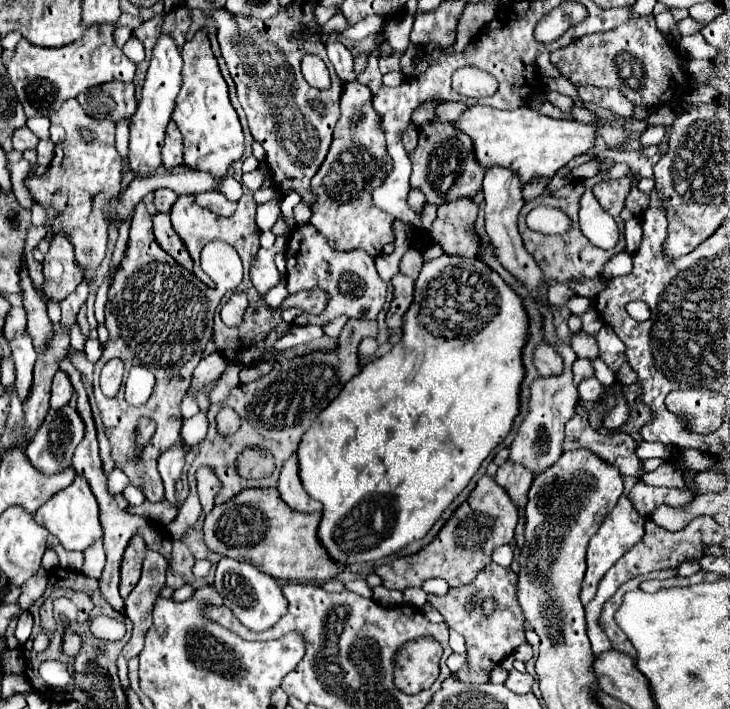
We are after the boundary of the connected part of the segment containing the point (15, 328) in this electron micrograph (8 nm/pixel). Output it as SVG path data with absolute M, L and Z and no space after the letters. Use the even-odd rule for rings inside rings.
M10 308L2 336L6 338L6 342L12 350L14 364L16 364L14 388L16 388L20 400L26 400L26 396L30 392L30 384L32 384L36 350L32 346L30 336L26 334L26 312L24 312L24 308Z

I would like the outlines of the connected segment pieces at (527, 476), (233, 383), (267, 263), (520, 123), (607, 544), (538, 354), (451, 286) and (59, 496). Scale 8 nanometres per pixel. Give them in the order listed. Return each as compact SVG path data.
M506 460L498 472L496 472L496 482L512 496L512 500L518 504L520 516L524 516L524 504L526 504L526 494L530 490L530 484L534 480L534 474L528 468L522 468L522 464L514 464Z
M232 362L232 366L228 366L228 368L224 370L224 374L222 374L222 378L220 378L220 382L218 382L218 386L216 386L216 388L212 390L212 394L210 394L210 402L212 402L212 404L224 400L224 398L230 394L230 390L240 384L240 380L238 380L240 368L242 368L242 366L240 366L238 362Z
M283 235L282 237L286 240L276 239L274 246L269 250L260 248L256 258L252 260L250 280L252 280L252 284L260 296L264 296L270 288L274 288L276 284L282 282L282 274L278 272L278 268L274 264L274 256L278 253L285 253L288 246L288 236Z
M472 106L462 112L454 126L472 138L474 156L486 170L490 166L510 168L522 180L522 186L536 182L538 178L552 178L574 156L586 154L594 146L594 124L582 124L578 120L554 120L538 110L498 110L490 106Z
M620 496L616 508L606 516L606 520L602 522L602 526L598 528L596 536L590 540L590 546L588 546L588 570L586 570L586 578L584 578L584 584L582 584L582 592L580 592L580 598L582 598L582 604L588 604L594 594L596 594L596 588L598 588L598 582L604 578L604 574L616 564L616 560L628 552L634 544L638 544L638 540L642 540L644 536L644 518L632 508L630 500L626 496Z
M538 344L532 356L534 356L534 366L538 368L540 376L554 376L562 372L562 358L548 344Z
M440 256L426 260L420 272L420 278L416 280L416 290L414 290L414 302L410 310L404 316L404 336L400 344L394 346L390 352L390 358L376 358L370 360L358 376L354 376L346 388L324 408L314 424L302 434L302 440L298 444L296 456L298 456L298 474L304 484L304 490L318 502L322 502L324 512L322 512L322 522L318 526L318 540L326 548L328 556L334 562L340 562L344 566L352 564L362 564L362 562L376 562L386 556L392 556L406 548L410 542L422 540L430 528L438 522L442 512L452 504L452 500L468 486L470 478L478 472L480 464L484 458L508 436L512 422L518 414L518 392L520 392L520 382L524 378L524 366L520 360L522 346L528 336L528 316L524 312L522 300L518 294L500 278L498 272L492 268L484 266L480 260L464 260L458 256Z
M76 476L70 486L56 492L46 504L42 504L42 508L38 508L38 512L34 512L34 520L40 526L44 526L50 534L54 534L66 550L80 550L82 552L96 538L102 538L98 504L96 504L94 494L90 492L90 486L86 484L86 480L82 480L82 476Z

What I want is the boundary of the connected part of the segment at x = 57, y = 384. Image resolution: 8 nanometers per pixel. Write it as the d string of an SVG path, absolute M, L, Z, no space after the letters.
M56 372L54 374L52 392L50 394L52 394L50 408L54 408L54 410L60 410L60 408L64 408L70 402L74 390L72 390L72 384L70 384L70 378L68 378L66 372Z

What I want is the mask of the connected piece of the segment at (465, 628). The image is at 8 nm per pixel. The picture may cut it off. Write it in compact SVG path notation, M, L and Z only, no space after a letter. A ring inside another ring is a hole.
M492 562L484 570L480 570L480 574L472 584L462 588L452 588L446 596L432 596L432 594L428 596L428 602L436 610L440 610L440 614L446 618L446 624L464 636L468 665L455 673L460 681L473 684L488 682L494 666L500 664L504 658L508 658L514 652L514 648L526 642L524 638L526 620L516 600L516 580L518 578L510 568L502 568ZM484 598L498 600L498 608L492 616L484 616L480 610Z

